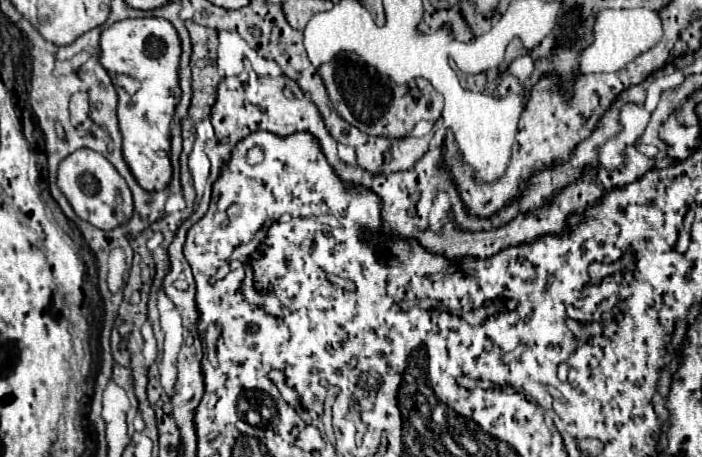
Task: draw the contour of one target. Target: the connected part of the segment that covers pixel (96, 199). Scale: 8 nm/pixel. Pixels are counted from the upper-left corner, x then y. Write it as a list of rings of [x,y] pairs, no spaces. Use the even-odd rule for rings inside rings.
[[[77,149],[71,155],[67,155],[59,163],[57,171],[57,185],[71,203],[73,211],[93,227],[99,227],[103,231],[109,231],[117,225],[123,225],[127,217],[131,217],[133,209],[133,197],[125,183],[125,179],[117,173],[117,169],[97,151],[93,149]]]

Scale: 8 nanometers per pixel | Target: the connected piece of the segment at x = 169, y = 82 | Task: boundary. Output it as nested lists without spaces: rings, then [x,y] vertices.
[[[141,17],[123,19],[101,31],[99,41],[99,63],[113,77],[131,77],[137,81],[133,93],[125,91],[117,83],[117,117],[123,135],[123,157],[143,189],[159,191],[171,181],[171,161],[169,161],[169,125],[173,119],[173,109],[179,103],[179,55],[181,41],[175,27],[167,19]]]

